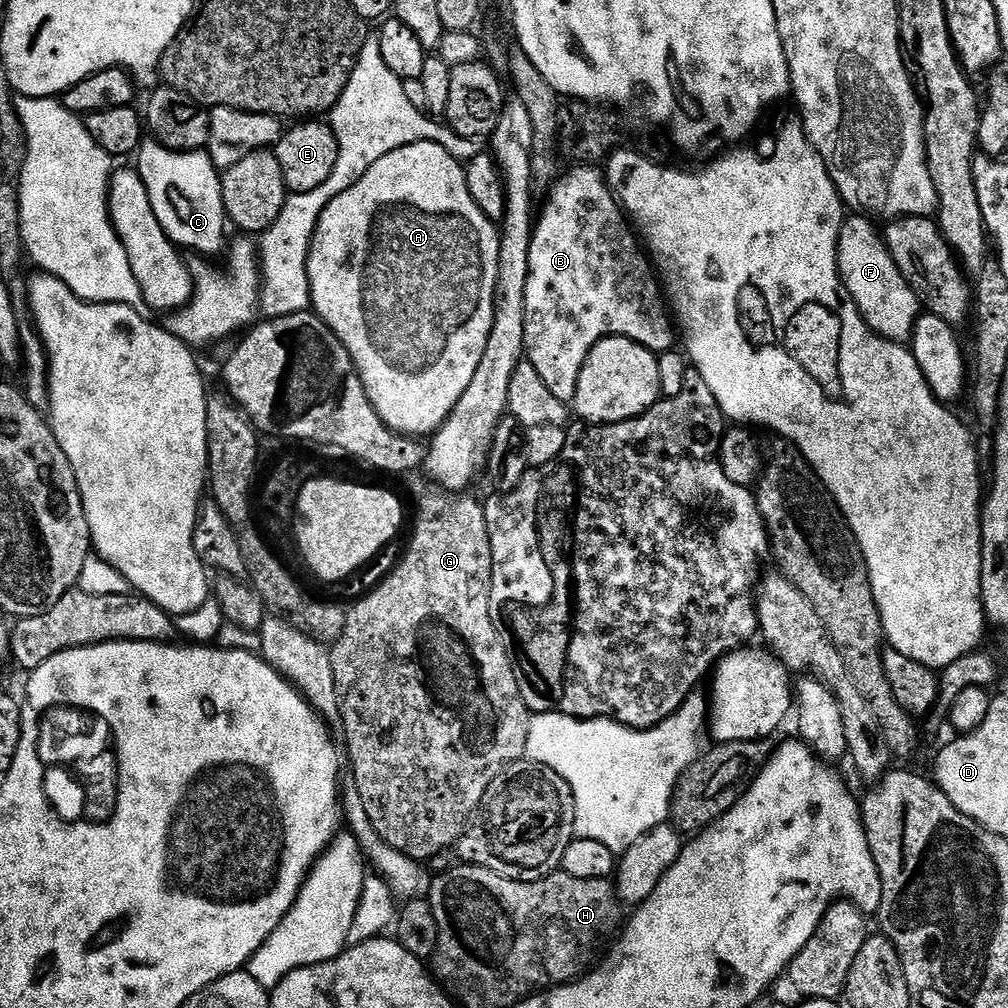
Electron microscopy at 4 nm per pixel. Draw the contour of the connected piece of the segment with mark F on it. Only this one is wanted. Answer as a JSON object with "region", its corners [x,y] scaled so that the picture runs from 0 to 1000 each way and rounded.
{"region":[[[842,215],[838,225],[834,227],[830,255],[838,287],[852,304],[862,325],[882,337],[900,338],[900,333],[906,332],[911,321],[911,313],[906,309],[906,299],[911,294],[908,289],[894,290],[891,273],[895,268],[874,231],[870,230],[863,219]]]}

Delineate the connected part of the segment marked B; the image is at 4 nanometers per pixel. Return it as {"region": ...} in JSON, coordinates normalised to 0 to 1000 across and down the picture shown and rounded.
{"region":[[[571,167],[564,173],[561,179],[556,179],[552,183],[552,188],[548,195],[544,198],[544,207],[540,211],[535,211],[534,221],[530,226],[530,237],[528,239],[528,252],[526,254],[526,272],[524,273],[523,284],[523,312],[520,317],[520,332],[526,329],[532,329],[532,342],[524,345],[522,349],[523,356],[533,365],[534,371],[545,382],[556,397],[561,399],[570,398],[571,380],[575,374],[577,363],[583,357],[583,353],[589,347],[592,340],[601,333],[624,333],[626,337],[632,337],[635,341],[648,347],[656,347],[655,345],[663,345],[667,341],[667,333],[663,330],[663,325],[659,321],[643,321],[643,310],[639,306],[635,306],[632,310],[622,310],[619,306],[611,303],[613,296],[612,286],[603,286],[603,230],[599,230],[599,222],[603,222],[603,218],[607,218],[607,197],[609,197],[608,188],[605,186],[598,170],[594,171],[591,167]]]}

